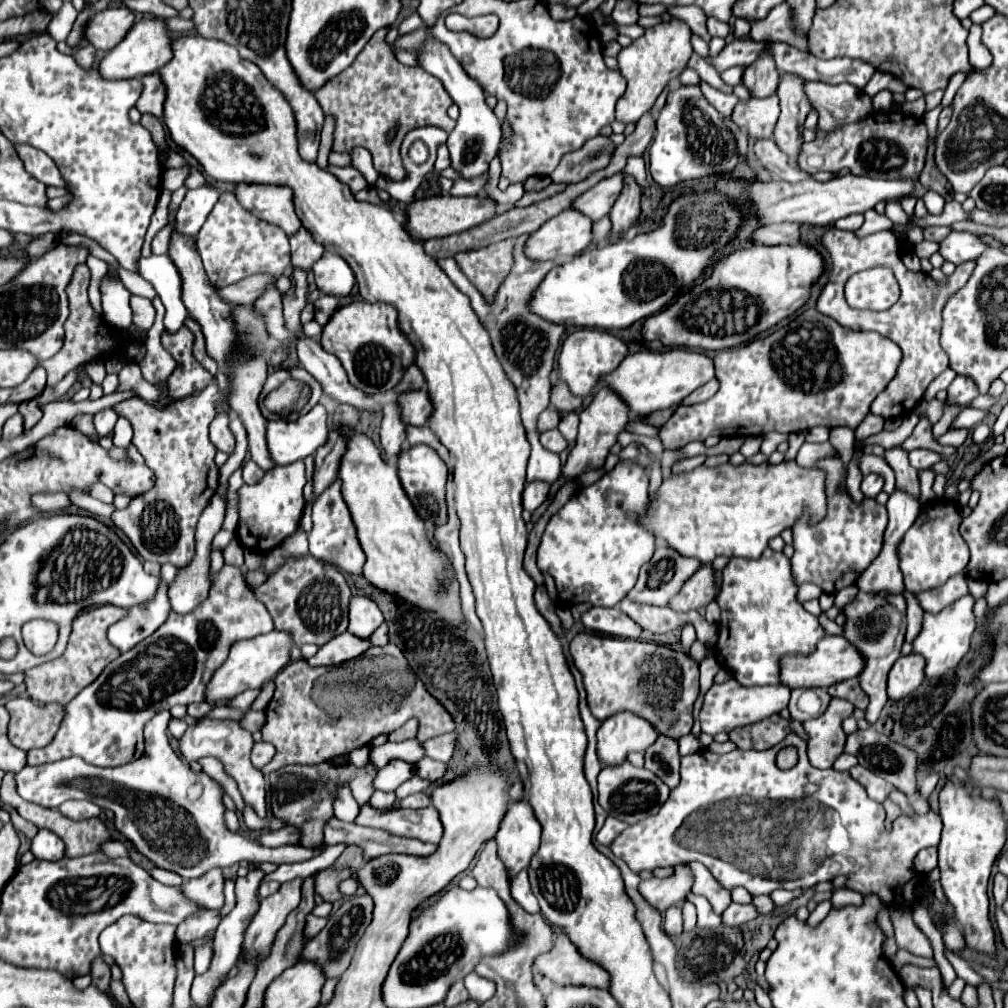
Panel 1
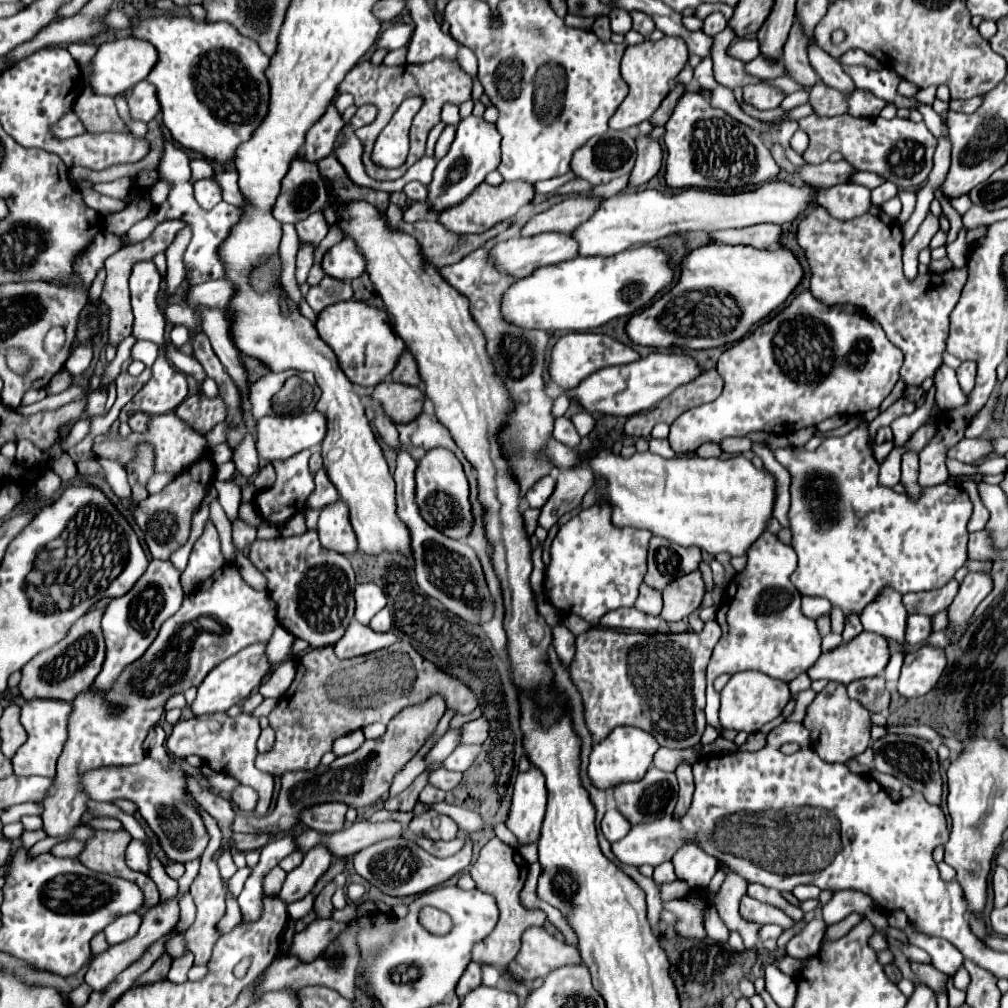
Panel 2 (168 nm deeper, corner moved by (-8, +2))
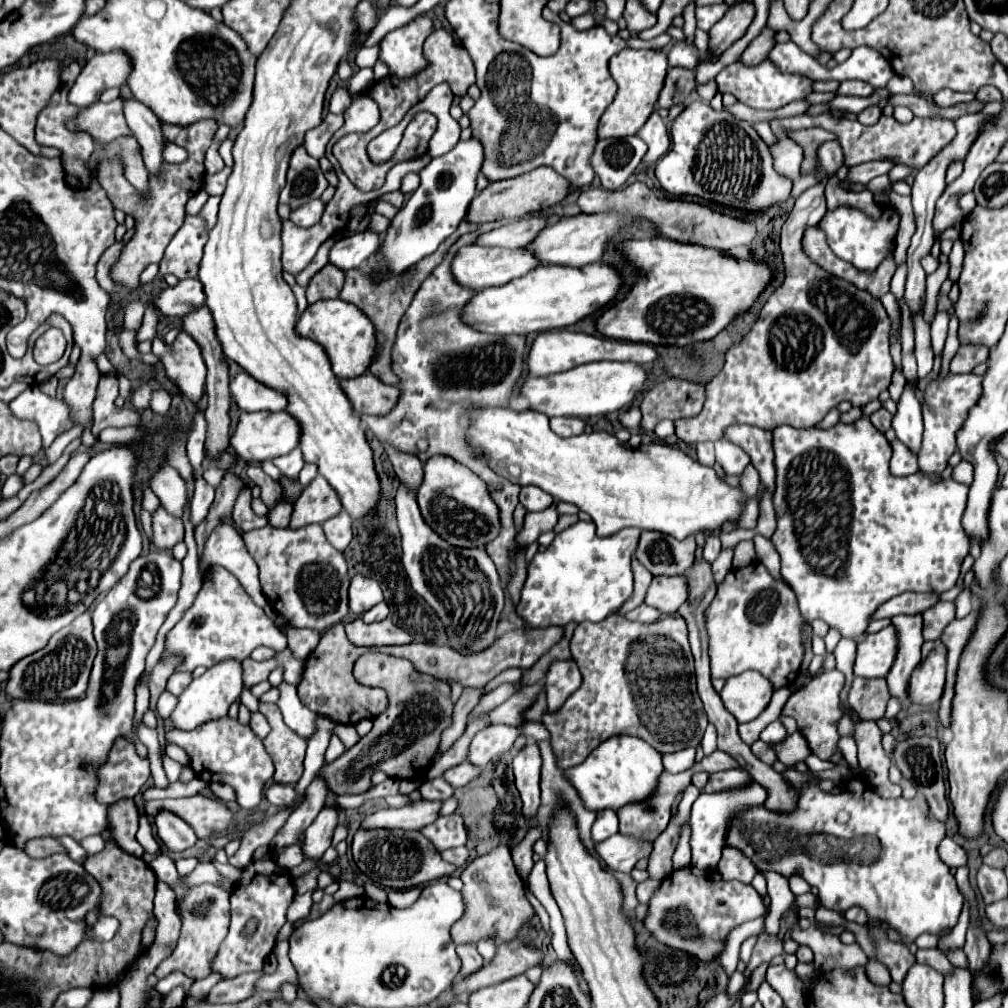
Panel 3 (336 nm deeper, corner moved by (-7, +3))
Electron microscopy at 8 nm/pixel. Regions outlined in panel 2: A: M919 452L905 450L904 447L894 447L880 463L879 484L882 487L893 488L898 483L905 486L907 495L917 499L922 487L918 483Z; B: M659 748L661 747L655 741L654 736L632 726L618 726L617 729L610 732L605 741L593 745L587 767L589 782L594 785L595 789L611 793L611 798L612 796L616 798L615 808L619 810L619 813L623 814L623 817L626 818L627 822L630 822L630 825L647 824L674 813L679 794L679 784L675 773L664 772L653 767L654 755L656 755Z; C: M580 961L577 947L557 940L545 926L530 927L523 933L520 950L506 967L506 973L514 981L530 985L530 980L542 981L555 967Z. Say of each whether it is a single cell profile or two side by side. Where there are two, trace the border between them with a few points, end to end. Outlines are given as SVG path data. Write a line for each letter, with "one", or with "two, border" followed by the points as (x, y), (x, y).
A: two, border (905, 450), (900, 458), (901, 482)
B: two, border (652, 767), (645, 772), (640, 780), (625, 782), (611, 793)
C: one

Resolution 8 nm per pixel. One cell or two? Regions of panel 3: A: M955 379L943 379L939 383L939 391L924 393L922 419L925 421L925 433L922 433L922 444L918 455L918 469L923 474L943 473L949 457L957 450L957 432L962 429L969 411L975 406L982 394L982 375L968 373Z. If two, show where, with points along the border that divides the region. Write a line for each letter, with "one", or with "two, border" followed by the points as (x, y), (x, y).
A: one

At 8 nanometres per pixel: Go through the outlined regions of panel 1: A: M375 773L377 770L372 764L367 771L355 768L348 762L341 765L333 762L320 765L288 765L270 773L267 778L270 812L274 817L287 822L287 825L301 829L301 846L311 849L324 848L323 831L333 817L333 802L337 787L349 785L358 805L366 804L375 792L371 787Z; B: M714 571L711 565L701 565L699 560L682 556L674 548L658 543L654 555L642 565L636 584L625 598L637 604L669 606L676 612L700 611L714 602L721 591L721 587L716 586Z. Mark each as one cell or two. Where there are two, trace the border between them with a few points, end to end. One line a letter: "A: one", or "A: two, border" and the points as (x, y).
A: one
B: two, border (700, 564), (669, 601), (668, 605)

